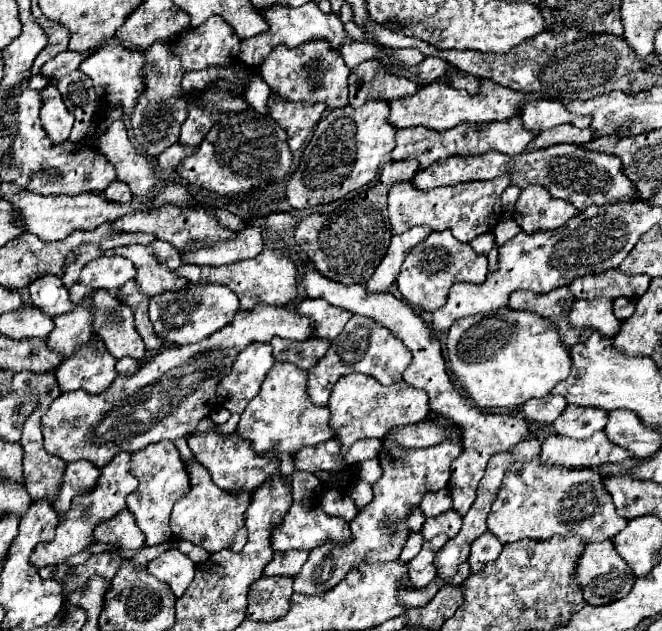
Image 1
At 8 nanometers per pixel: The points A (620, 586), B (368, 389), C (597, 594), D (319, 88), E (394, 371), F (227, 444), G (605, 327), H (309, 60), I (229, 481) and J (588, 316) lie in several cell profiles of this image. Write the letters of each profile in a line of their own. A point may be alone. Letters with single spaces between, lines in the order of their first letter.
A C
B
D H
E
F I
G J

